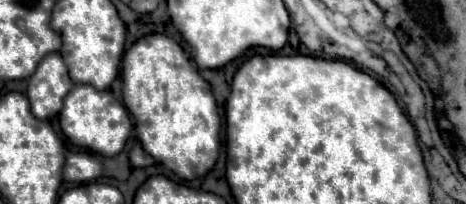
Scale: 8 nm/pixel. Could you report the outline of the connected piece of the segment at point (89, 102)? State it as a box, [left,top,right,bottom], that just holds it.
[59,84,131,156]

